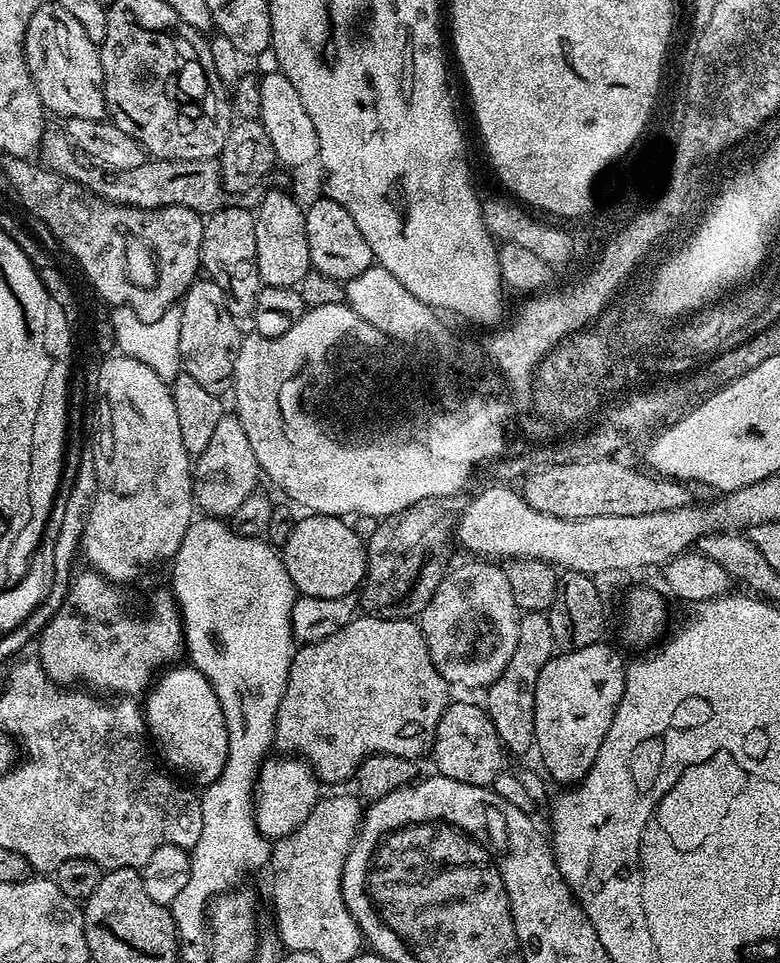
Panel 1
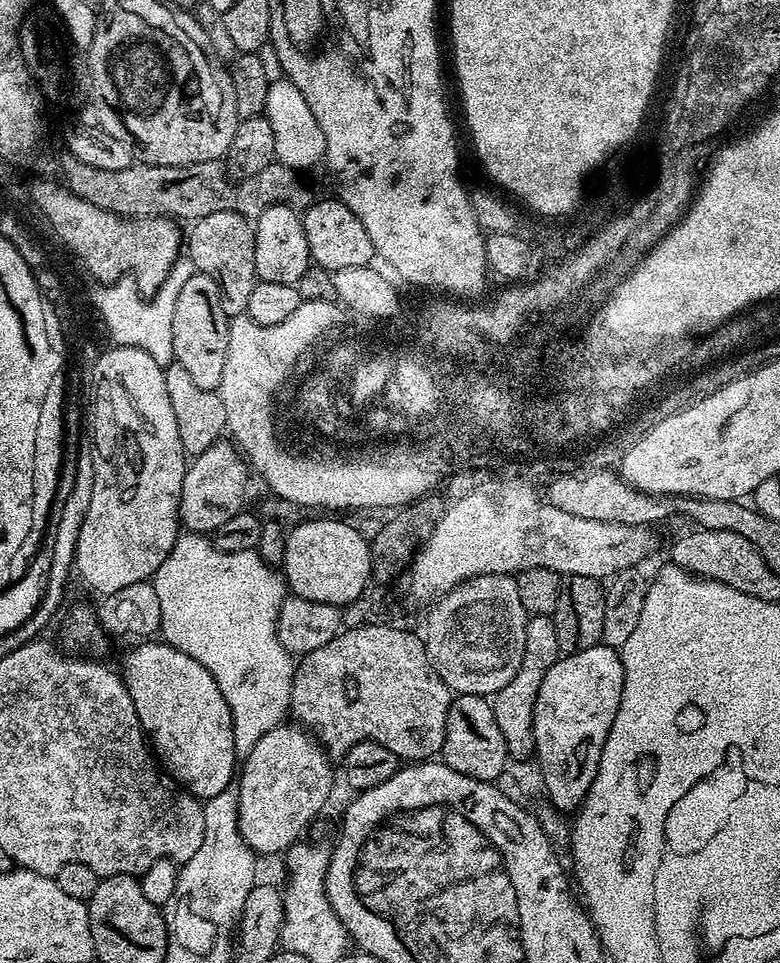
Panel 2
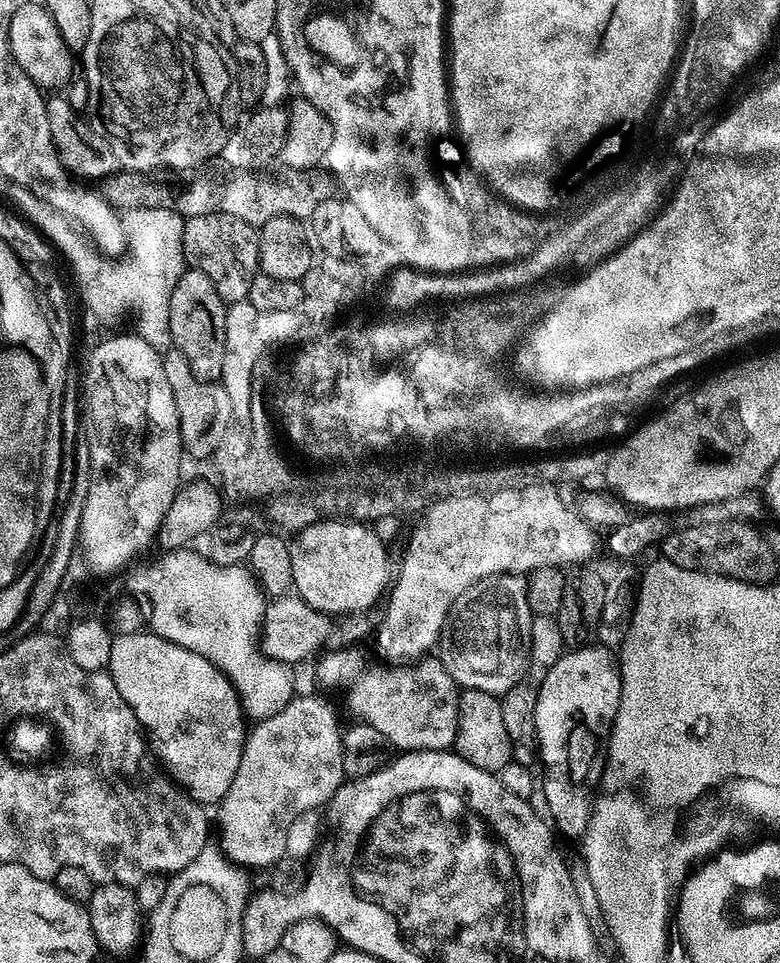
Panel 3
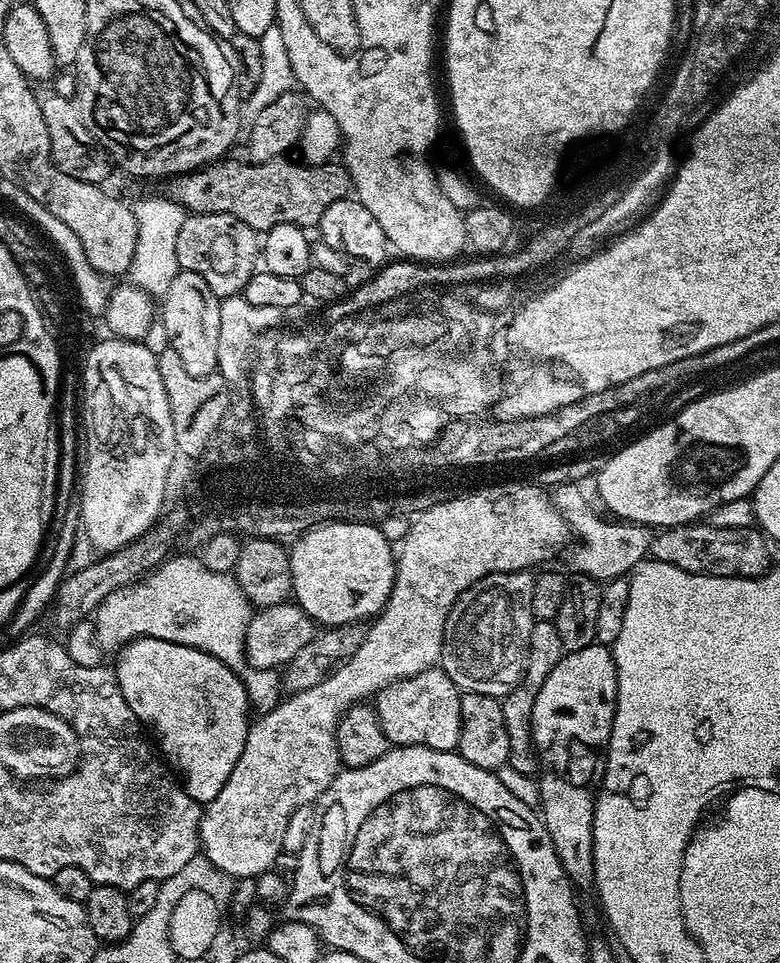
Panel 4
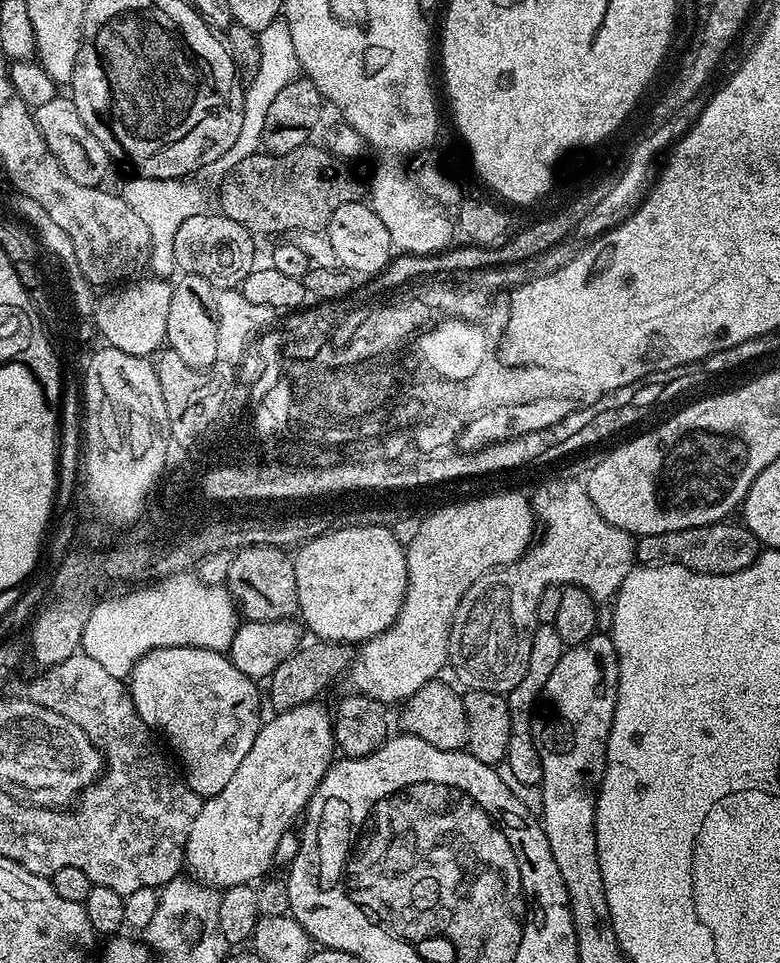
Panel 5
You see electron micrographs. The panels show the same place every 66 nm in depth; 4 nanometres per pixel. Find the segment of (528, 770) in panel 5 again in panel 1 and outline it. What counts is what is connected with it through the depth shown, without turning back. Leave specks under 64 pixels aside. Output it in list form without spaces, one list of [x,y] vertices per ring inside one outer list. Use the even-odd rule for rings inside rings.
[[[524,612],[520,618],[520,633],[514,658],[510,658],[506,670],[486,689],[488,717],[494,722],[494,730],[498,730],[498,738],[509,753],[533,751],[536,742],[534,694],[538,686],[538,674],[553,655],[554,645],[547,615],[543,612]]]

